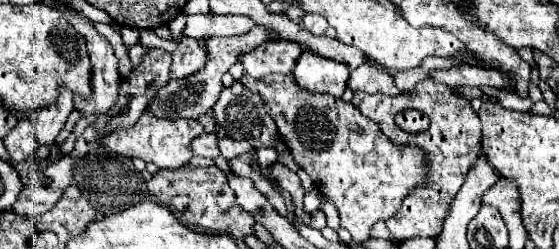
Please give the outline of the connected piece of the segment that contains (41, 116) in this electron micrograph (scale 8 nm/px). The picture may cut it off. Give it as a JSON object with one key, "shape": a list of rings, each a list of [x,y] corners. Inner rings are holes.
{"shape":[[[60,86],[60,94],[56,98],[56,104],[46,106],[44,110],[38,110],[34,116],[36,122],[36,136],[40,144],[52,144],[58,132],[62,130],[68,114],[74,108],[74,94],[66,86]]]}

